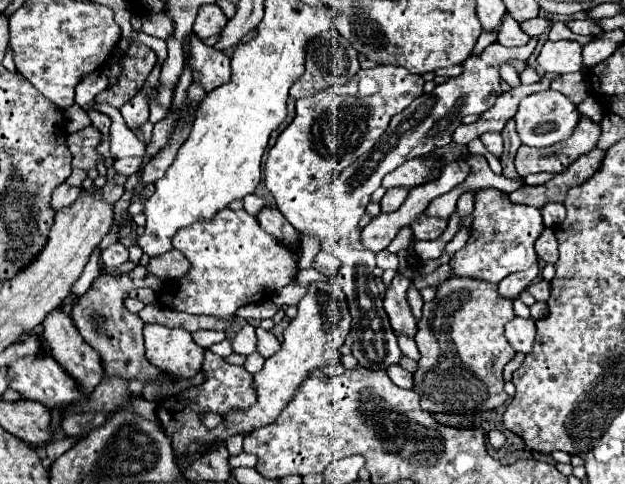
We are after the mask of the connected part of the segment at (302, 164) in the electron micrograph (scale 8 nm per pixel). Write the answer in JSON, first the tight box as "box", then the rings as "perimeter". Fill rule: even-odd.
{"box":[265,65,424,241],"perimeter":[[[378,65],[372,69],[360,69],[350,83],[346,81],[340,87],[328,87],[312,97],[296,101],[296,117],[294,121],[278,135],[276,145],[268,151],[265,164],[265,185],[273,194],[277,208],[285,216],[290,225],[296,227],[300,237],[318,237],[318,241],[326,241],[326,215],[320,213],[318,202],[330,207],[330,183],[346,169],[354,159],[364,155],[378,143],[382,133],[386,131],[390,119],[402,113],[416,97],[424,93],[422,75],[414,75],[398,65]]]}

